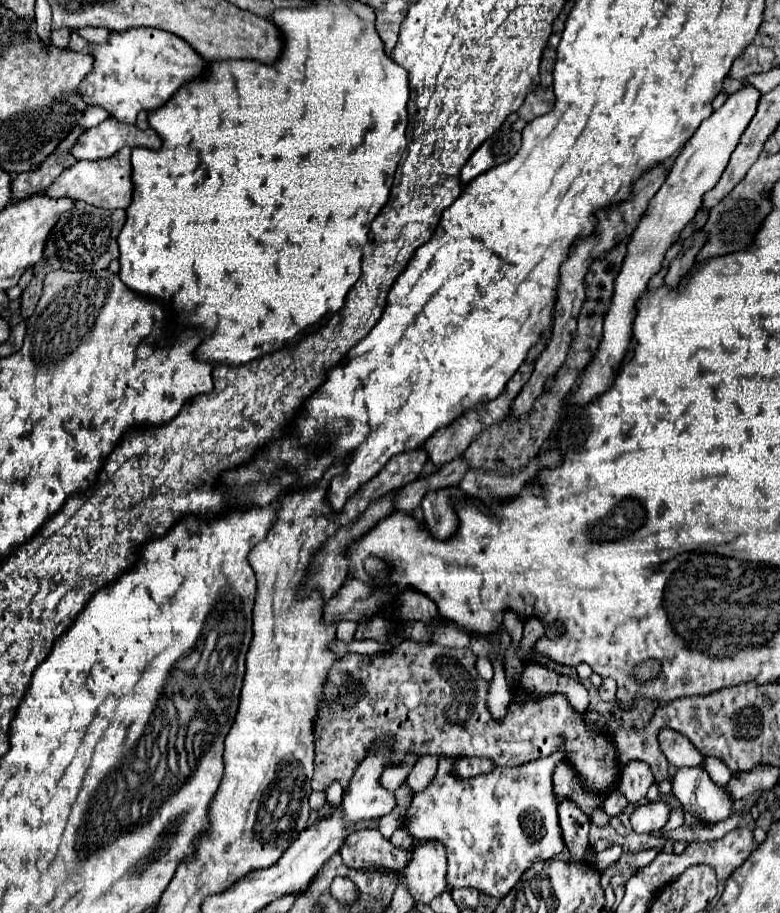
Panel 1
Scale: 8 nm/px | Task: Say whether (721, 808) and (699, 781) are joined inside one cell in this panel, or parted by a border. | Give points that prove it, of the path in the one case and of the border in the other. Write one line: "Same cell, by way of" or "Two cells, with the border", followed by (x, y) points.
Same cell, by way of (710, 794)

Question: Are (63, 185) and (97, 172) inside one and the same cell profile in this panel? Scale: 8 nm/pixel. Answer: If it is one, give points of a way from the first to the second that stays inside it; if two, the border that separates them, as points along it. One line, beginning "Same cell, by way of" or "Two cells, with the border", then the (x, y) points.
Same cell, by way of (73, 173)

